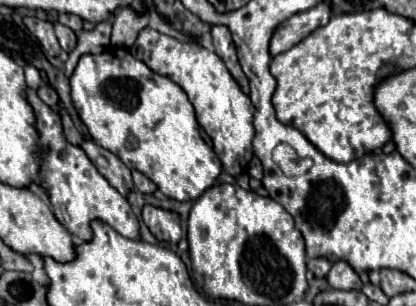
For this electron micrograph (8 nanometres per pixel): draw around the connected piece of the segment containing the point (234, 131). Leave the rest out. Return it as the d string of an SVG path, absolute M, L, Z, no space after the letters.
M150 27L142 29L136 43L130 47L130 53L142 61L158 75L170 77L174 83L178 83L190 103L194 105L196 119L200 127L208 133L212 139L214 151L222 161L222 167L228 175L238 177L242 171L246 171L250 159L254 157L252 151L252 139L254 139L254 105L248 95L242 93L242 89L236 85L232 75L228 73L224 61L214 51L208 51L202 45L196 43L182 43L178 39L172 39L168 35L162 35Z

